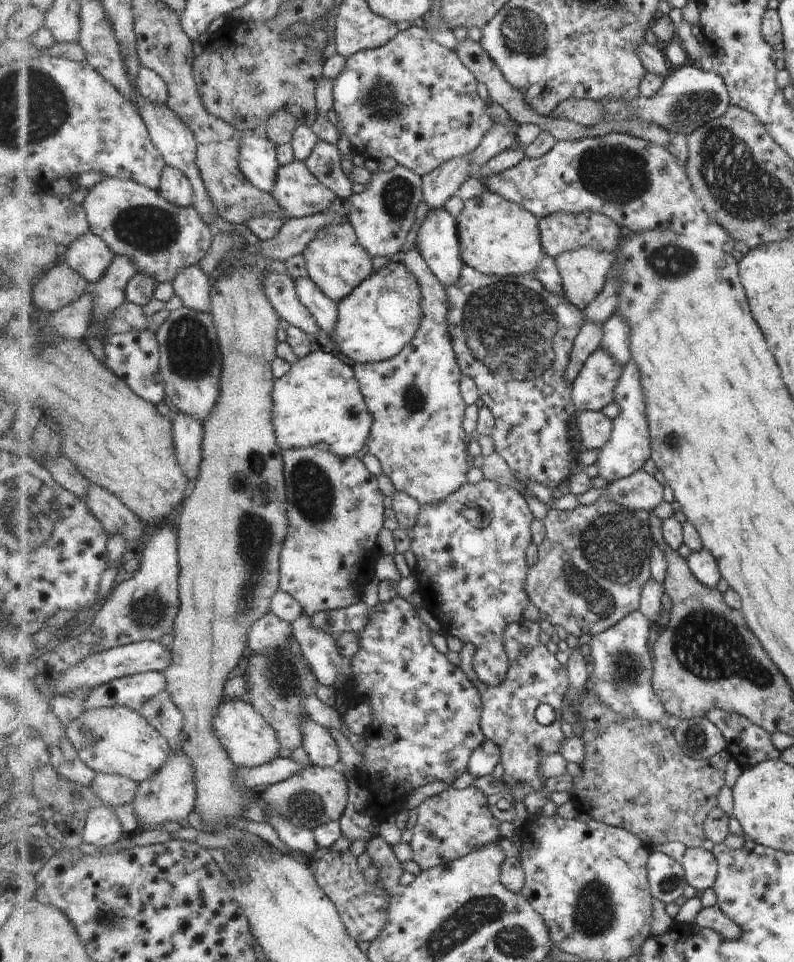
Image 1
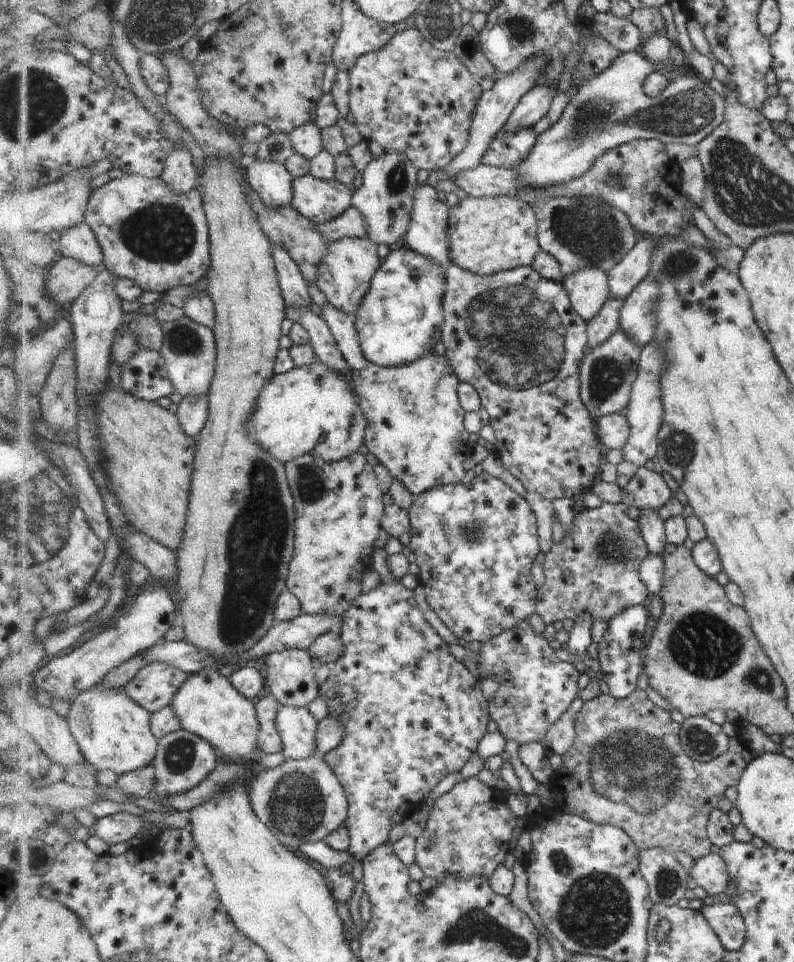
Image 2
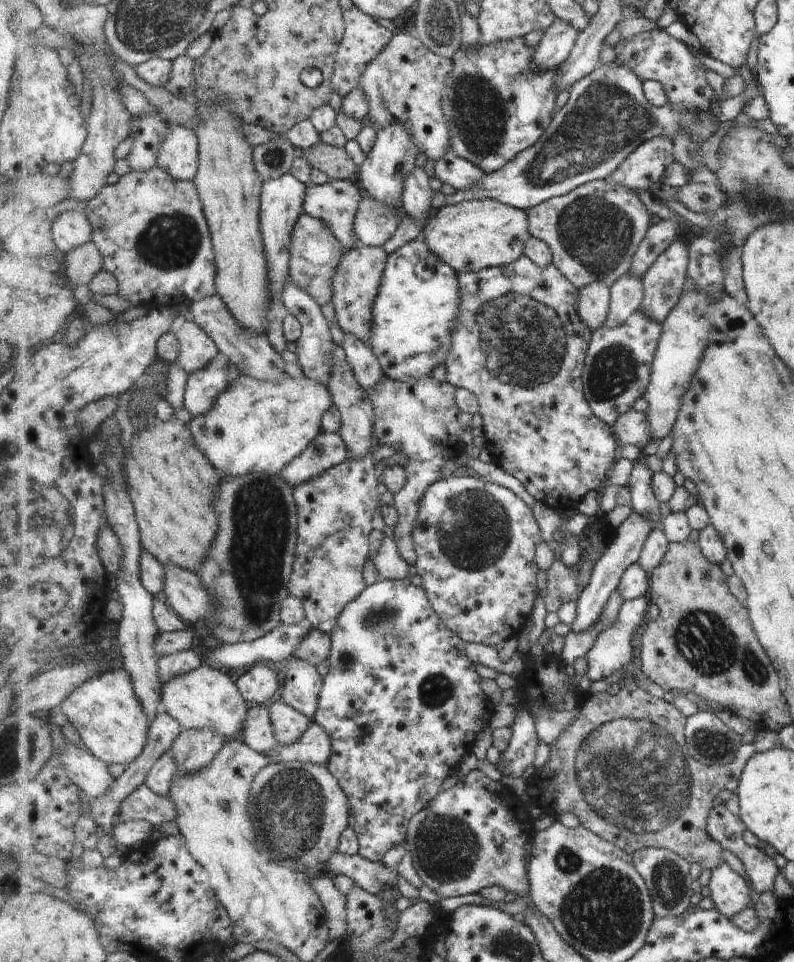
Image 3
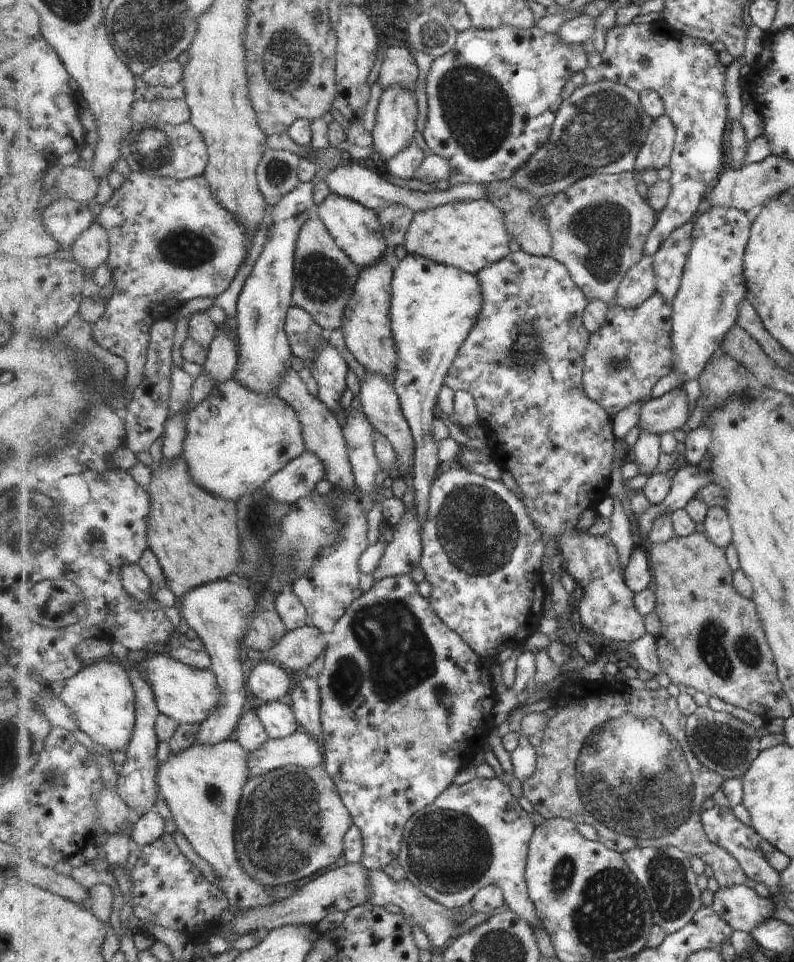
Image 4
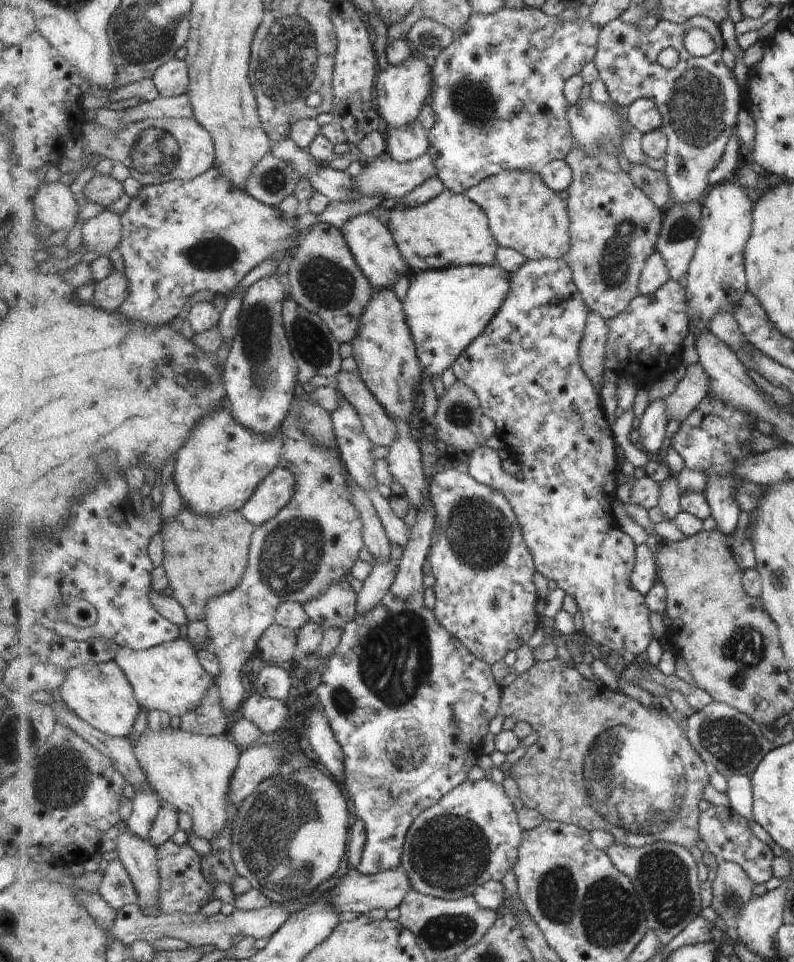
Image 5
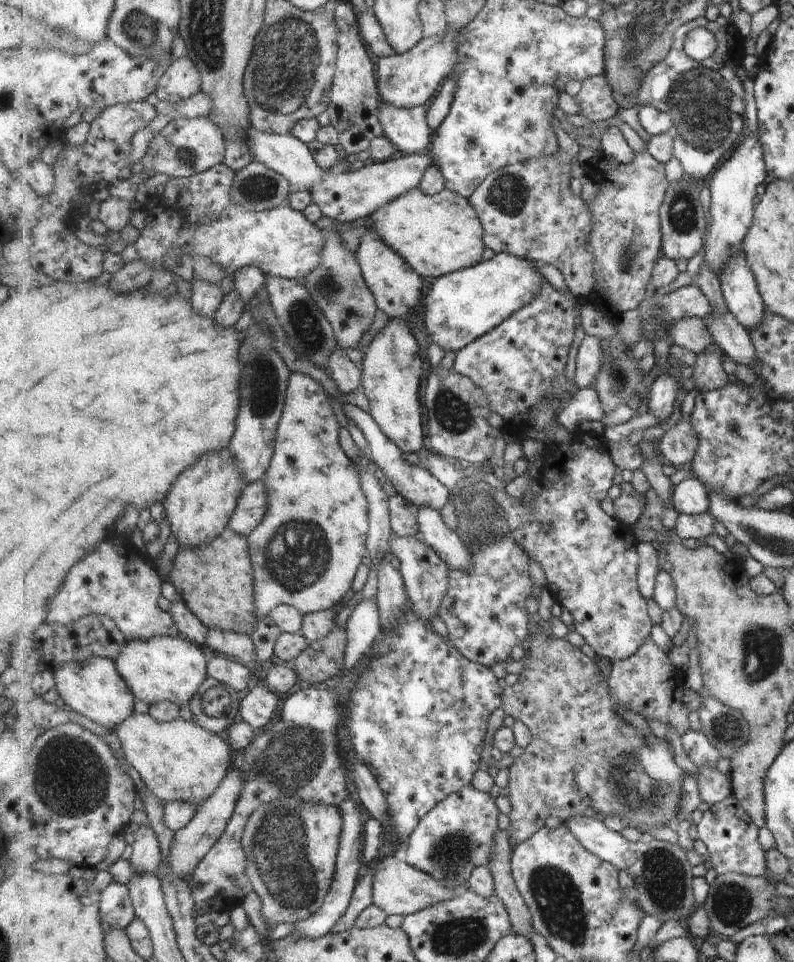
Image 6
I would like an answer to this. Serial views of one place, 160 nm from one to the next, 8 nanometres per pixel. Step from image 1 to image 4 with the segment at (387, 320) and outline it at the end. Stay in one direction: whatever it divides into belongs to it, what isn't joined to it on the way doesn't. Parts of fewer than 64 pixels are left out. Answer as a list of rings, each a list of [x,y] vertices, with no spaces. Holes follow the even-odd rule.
[[[411,253],[400,260],[394,272],[390,319],[400,364],[393,384],[416,442],[416,465],[410,484],[415,488],[416,511],[424,527],[432,486],[442,463],[440,442],[433,438],[433,408],[437,406],[439,390],[448,378],[453,361],[484,310],[484,294],[476,274]]]

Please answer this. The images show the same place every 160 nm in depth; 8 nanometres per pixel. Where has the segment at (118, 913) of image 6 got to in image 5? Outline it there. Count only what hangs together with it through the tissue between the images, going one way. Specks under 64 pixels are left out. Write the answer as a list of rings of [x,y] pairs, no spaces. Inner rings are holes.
[[[120,860],[109,862],[99,893],[116,911],[138,902],[134,882]]]

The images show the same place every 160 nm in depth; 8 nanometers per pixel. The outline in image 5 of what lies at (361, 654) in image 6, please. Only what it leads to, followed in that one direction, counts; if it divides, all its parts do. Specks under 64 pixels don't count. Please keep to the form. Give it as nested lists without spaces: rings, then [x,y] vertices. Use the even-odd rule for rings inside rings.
[[[391,559],[389,563],[374,565],[369,578],[363,583],[361,591],[358,593],[356,611],[357,616],[367,615],[388,594],[398,571],[398,560]]]

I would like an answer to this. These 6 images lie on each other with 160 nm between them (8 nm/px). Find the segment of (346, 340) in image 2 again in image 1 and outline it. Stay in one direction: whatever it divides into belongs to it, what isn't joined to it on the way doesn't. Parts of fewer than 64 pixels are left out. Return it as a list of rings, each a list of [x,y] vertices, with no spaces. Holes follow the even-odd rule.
[[[310,277],[296,279],[296,289],[301,302],[311,311],[322,330],[329,338],[335,337],[340,313],[337,302],[328,297]]]

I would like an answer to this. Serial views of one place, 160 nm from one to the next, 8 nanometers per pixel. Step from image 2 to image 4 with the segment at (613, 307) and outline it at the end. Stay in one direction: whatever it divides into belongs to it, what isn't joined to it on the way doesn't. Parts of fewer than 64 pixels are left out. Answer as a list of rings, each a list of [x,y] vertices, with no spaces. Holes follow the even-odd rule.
[[[645,254],[625,276],[618,291],[617,302],[612,304],[625,308],[635,308],[643,304],[658,291],[656,280],[654,256]]]

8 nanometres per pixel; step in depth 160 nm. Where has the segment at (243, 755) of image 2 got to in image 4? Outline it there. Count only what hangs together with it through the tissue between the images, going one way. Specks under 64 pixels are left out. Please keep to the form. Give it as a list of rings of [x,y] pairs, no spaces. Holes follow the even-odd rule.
[[[165,648],[162,649],[162,651],[155,649],[150,653],[150,657],[140,664],[140,668],[144,671],[144,676],[148,679],[153,689],[160,712],[166,714],[169,718],[175,719],[180,725],[202,724],[213,708],[218,705],[220,699],[220,685],[218,684],[216,673],[211,669],[203,670],[193,668],[191,665],[176,661],[165,651]]]

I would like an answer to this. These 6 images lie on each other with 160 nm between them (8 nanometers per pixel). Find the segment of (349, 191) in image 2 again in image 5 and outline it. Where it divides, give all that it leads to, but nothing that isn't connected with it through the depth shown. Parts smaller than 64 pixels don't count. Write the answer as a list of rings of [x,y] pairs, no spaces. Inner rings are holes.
[[[368,212],[348,220],[343,224],[341,230],[357,264],[369,279],[375,292],[392,289],[399,282],[401,276],[406,278],[410,276],[409,264],[401,254],[389,226],[385,224],[383,219],[375,218]]]

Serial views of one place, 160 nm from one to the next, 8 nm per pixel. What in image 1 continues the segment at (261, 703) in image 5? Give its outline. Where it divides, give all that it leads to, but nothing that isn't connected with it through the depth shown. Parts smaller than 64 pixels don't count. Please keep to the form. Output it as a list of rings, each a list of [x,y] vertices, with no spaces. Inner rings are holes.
[[[301,719],[302,747],[309,755],[313,765],[322,767],[339,767],[339,746],[329,730],[311,719]]]

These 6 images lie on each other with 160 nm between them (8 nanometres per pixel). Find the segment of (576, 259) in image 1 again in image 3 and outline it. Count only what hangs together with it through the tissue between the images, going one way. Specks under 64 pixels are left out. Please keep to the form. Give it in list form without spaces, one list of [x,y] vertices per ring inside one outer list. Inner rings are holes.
[[[597,281],[580,290],[580,317],[593,331],[606,324],[611,299],[610,286],[603,284],[601,281]]]

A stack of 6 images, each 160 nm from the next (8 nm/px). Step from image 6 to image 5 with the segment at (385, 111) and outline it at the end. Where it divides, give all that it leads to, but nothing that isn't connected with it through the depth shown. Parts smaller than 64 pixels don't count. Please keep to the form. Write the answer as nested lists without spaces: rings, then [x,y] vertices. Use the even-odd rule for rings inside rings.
[[[419,120],[387,129],[384,133],[390,156],[404,163],[427,154],[431,146],[428,131]]]

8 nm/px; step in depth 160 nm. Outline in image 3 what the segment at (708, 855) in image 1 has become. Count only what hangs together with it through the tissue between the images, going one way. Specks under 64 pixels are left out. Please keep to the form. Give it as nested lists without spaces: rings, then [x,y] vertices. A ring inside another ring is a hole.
[[[723,863],[714,871],[711,871],[711,878],[708,884],[710,898],[715,909],[721,911],[726,917],[734,917],[751,904],[751,887],[743,876],[740,876]]]

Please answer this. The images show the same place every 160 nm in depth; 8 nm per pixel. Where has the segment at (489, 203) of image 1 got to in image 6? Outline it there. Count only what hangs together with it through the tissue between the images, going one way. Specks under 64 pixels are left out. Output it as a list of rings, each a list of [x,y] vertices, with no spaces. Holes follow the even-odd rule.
[[[420,186],[368,216],[365,228],[377,233],[425,278],[439,278],[483,262],[484,228],[473,205],[447,188],[429,195]]]

